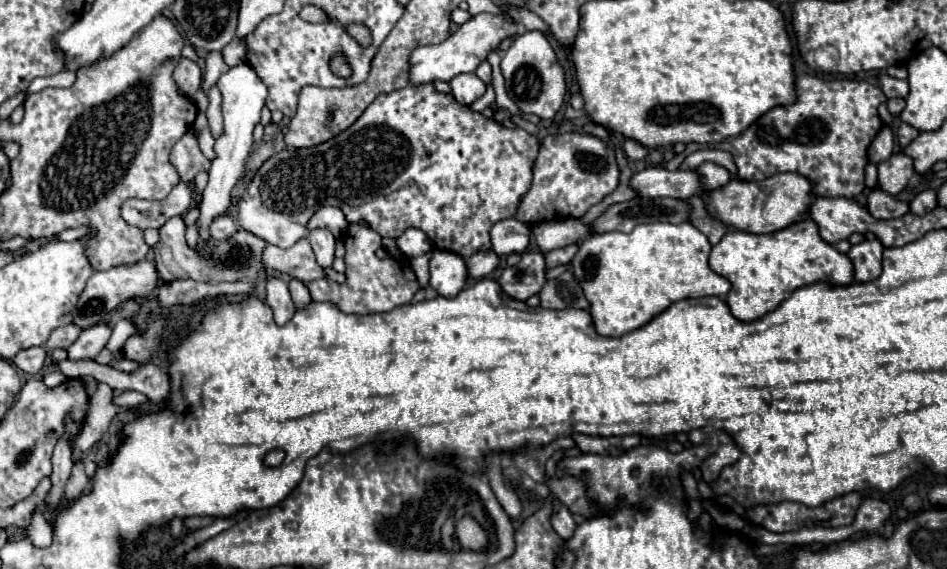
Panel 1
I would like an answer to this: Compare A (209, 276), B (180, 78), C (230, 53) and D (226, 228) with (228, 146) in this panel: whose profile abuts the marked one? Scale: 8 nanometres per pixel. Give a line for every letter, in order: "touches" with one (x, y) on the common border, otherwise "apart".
A: touches (204, 244)
B: apart
C: touches (238, 64)
D: touches (212, 220)

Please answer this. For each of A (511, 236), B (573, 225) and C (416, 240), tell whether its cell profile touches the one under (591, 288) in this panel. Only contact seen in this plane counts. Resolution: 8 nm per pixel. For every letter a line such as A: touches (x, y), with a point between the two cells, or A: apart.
A: apart
B: touches (585, 239)
C: apart

